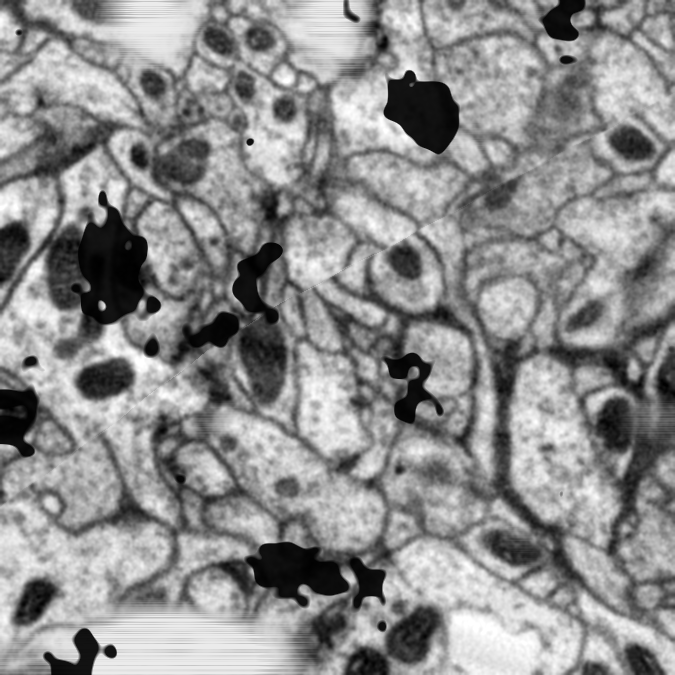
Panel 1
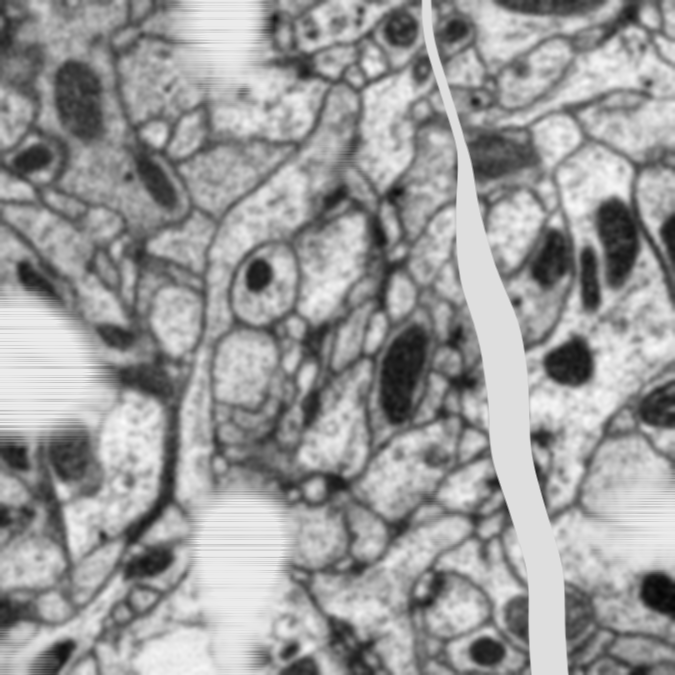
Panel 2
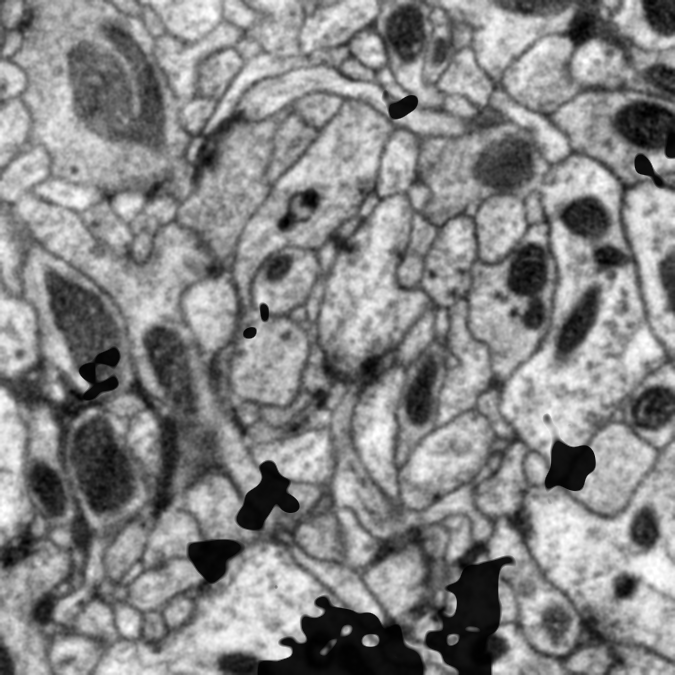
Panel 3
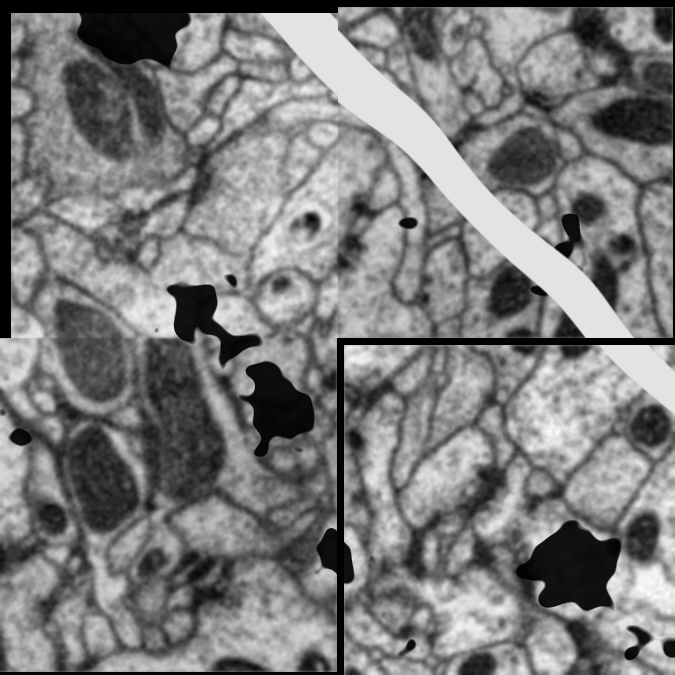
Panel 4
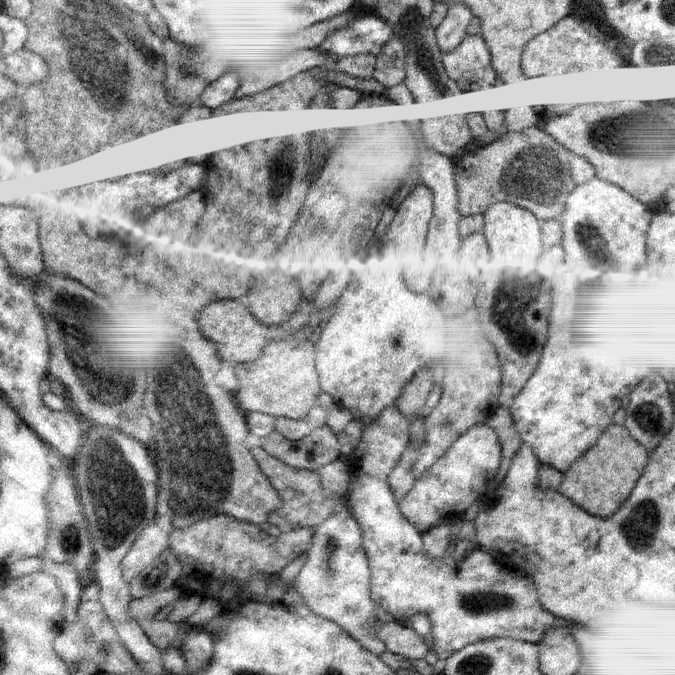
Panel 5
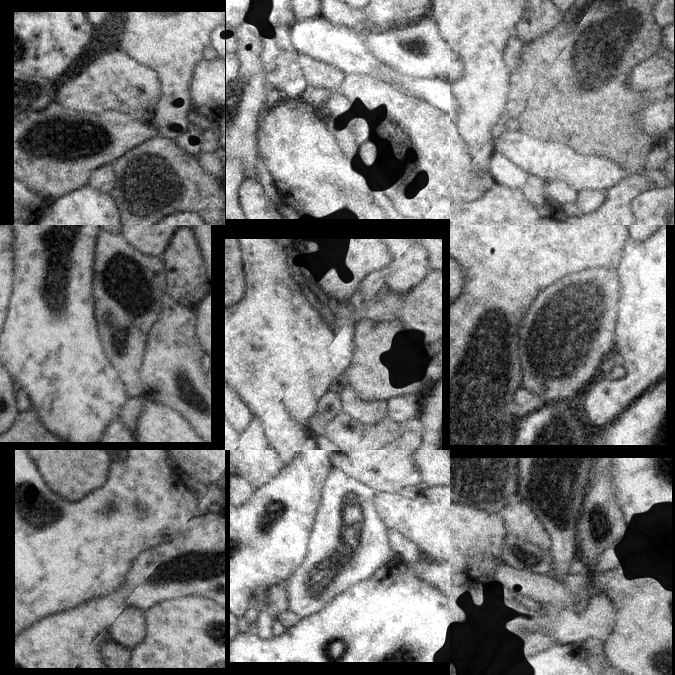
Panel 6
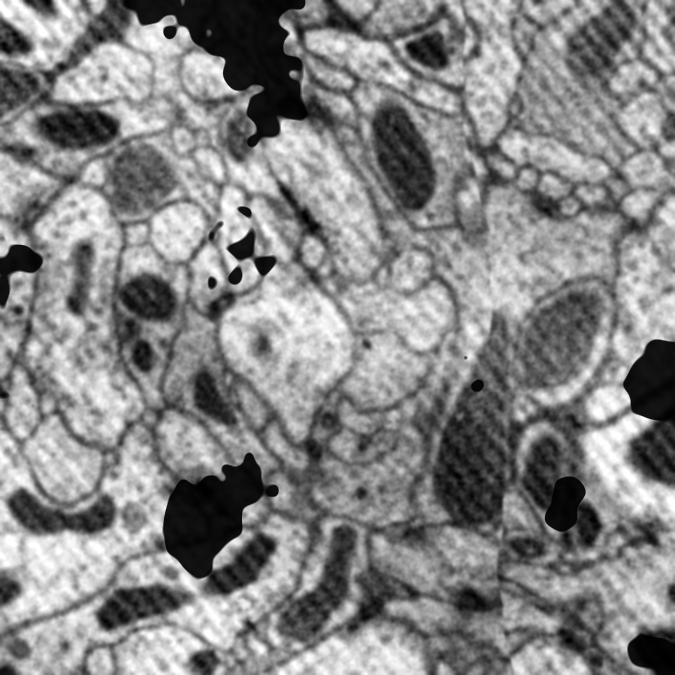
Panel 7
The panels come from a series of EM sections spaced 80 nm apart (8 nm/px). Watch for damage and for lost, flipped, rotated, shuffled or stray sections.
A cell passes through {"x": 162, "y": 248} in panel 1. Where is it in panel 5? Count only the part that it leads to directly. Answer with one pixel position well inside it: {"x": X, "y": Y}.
{"x": 513, "y": 236}

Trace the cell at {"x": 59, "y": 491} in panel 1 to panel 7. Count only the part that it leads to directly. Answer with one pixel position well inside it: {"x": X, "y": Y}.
{"x": 68, "y": 470}

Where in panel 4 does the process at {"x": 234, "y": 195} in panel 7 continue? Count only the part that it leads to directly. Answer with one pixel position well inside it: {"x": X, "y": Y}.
{"x": 406, "y": 285}

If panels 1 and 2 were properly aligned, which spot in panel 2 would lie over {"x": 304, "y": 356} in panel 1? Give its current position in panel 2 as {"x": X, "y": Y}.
{"x": 364, "y": 368}

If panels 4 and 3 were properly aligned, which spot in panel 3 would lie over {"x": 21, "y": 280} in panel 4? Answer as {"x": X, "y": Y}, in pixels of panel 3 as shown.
{"x": 18, "y": 260}

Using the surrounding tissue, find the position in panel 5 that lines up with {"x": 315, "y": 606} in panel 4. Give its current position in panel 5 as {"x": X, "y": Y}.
{"x": 321, "y": 611}

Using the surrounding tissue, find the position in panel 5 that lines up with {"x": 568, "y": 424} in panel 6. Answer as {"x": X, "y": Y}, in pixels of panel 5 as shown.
{"x": 99, "y": 455}

